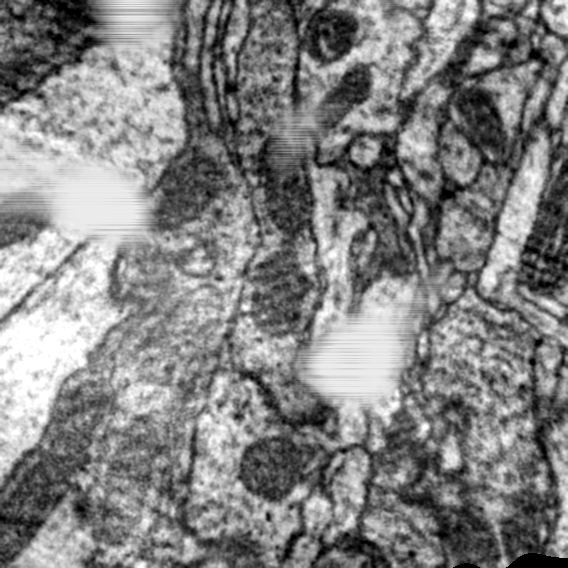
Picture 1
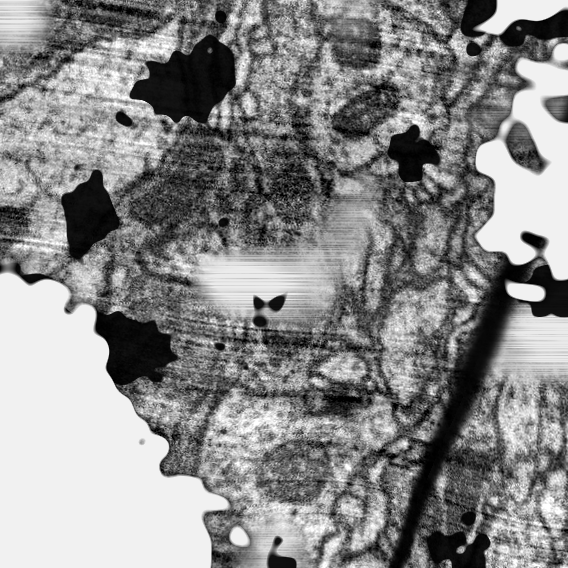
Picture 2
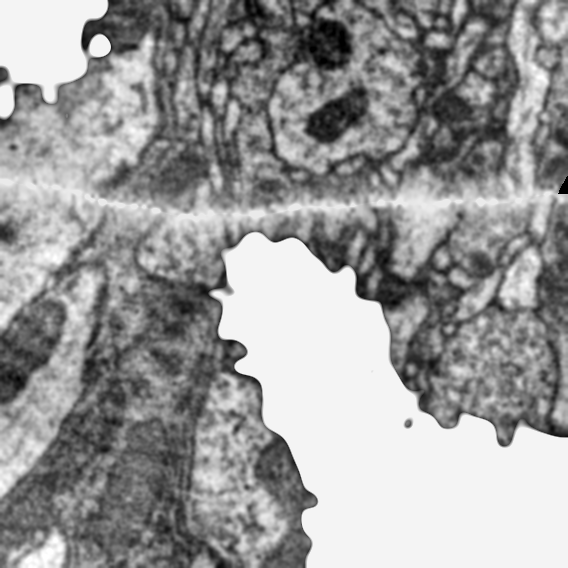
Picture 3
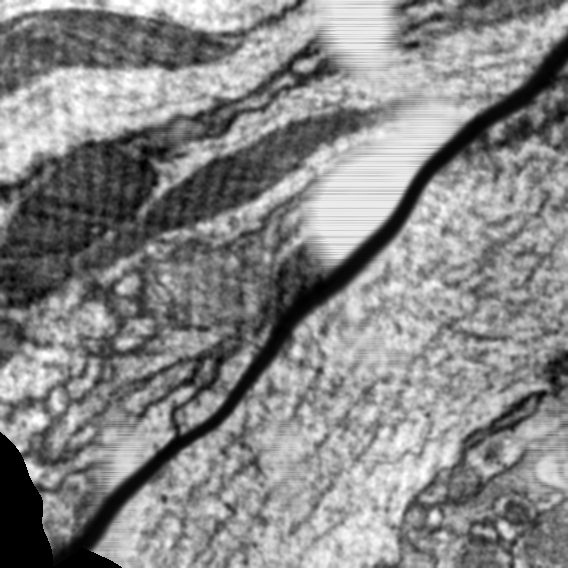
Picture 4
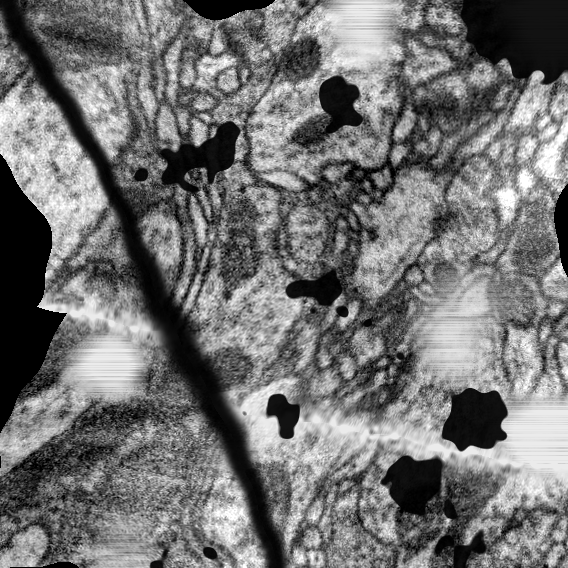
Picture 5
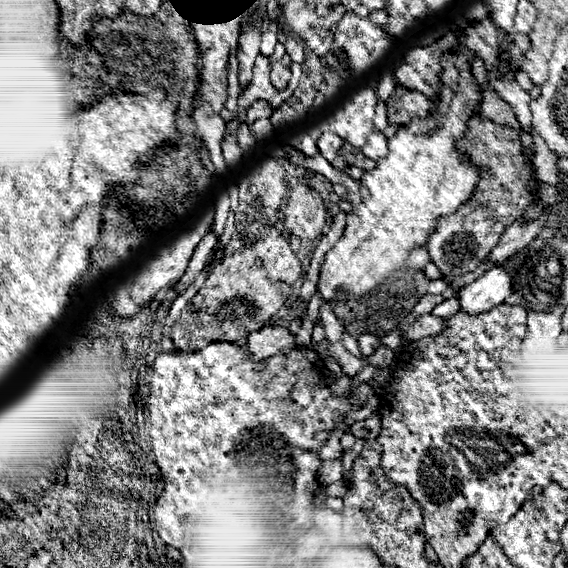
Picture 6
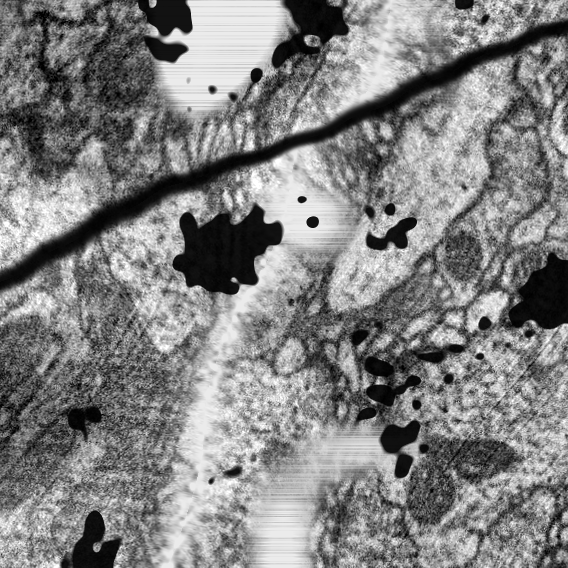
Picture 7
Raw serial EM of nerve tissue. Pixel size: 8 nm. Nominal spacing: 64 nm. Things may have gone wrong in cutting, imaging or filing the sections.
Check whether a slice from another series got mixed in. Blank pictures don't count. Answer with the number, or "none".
4

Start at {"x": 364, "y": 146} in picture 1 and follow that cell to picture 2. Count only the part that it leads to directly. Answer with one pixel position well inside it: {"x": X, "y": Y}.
{"x": 387, "y": 166}

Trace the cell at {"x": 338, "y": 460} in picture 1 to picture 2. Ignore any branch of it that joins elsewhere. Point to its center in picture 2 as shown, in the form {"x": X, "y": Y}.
{"x": 358, "y": 488}

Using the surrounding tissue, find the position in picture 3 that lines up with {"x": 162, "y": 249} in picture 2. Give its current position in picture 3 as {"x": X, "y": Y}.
{"x": 166, "y": 245}

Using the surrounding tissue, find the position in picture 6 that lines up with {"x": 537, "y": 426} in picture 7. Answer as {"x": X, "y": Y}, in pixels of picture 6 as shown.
{"x": 538, "y": 415}

